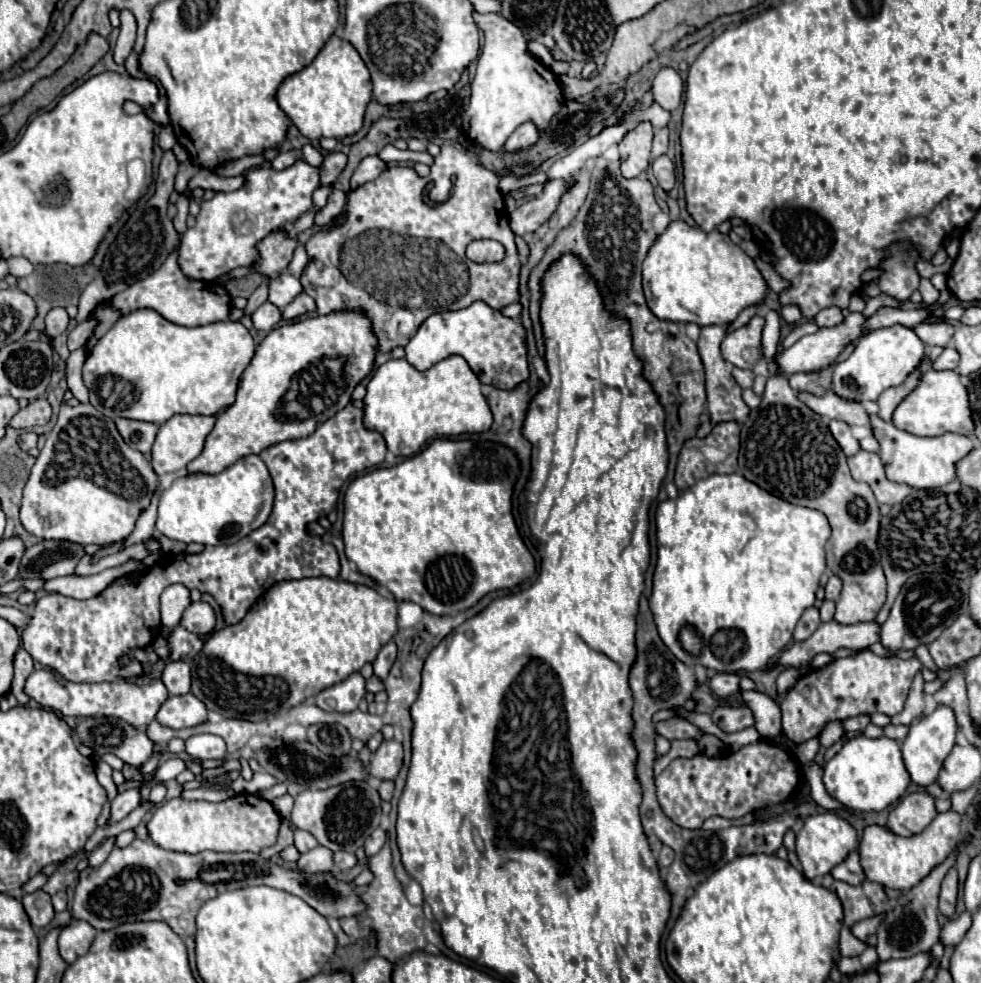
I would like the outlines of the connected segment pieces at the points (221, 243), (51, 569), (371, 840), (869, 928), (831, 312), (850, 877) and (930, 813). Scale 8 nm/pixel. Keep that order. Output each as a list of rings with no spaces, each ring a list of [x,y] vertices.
[[[299,160],[285,172],[273,168],[255,168],[247,172],[245,186],[235,192],[215,194],[213,200],[201,202],[197,224],[187,228],[179,246],[179,266],[185,276],[193,280],[211,282],[239,266],[249,266],[257,258],[255,242],[265,238],[271,230],[283,228],[287,222],[305,214],[313,202],[311,194],[319,186],[319,168]]]
[[[41,540],[35,546],[27,548],[27,552],[23,554],[19,576],[41,580],[69,576],[73,574],[81,558],[83,558],[83,546],[65,540]]]
[[[377,828],[377,830],[365,840],[365,854],[367,854],[367,856],[377,854],[383,844],[385,844],[385,832],[383,832],[381,828]]]
[[[867,918],[865,922],[857,922],[857,924],[851,928],[851,932],[853,932],[855,938],[867,940],[867,936],[877,930],[877,926],[879,926],[879,918]]]
[[[831,306],[831,308],[821,310],[821,312],[815,316],[815,320],[817,320],[817,326],[819,326],[819,328],[833,328],[833,326],[841,324],[841,322],[845,320],[845,316],[843,316],[841,308]]]
[[[853,852],[849,854],[849,858],[841,864],[837,864],[833,870],[831,870],[831,876],[835,880],[841,880],[845,884],[851,884],[851,886],[857,886],[865,880],[865,874],[863,874],[863,868],[859,864],[859,854]]]
[[[909,794],[889,814],[887,828],[897,836],[907,838],[923,832],[935,816],[935,800],[929,794]]]

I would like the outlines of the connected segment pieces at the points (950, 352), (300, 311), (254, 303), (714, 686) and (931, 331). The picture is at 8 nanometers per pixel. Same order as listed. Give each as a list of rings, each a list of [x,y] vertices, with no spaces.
[[[947,346],[945,350],[943,350],[943,354],[933,362],[933,368],[935,370],[957,370],[957,366],[959,366],[959,354],[957,354],[957,350],[953,348],[953,346]]]
[[[301,292],[293,302],[289,302],[281,310],[281,314],[283,314],[285,320],[293,320],[293,318],[299,318],[299,316],[303,316],[307,312],[313,312],[313,310],[315,310],[315,300],[311,296],[307,296],[305,292]]]
[[[265,278],[263,284],[247,298],[247,306],[245,306],[245,310],[243,310],[243,316],[251,316],[251,314],[267,300],[267,280],[269,280],[269,278]]]
[[[715,674],[709,680],[709,690],[717,698],[729,698],[739,690],[739,676],[737,674]]]
[[[943,322],[937,326],[929,326],[929,324],[917,324],[915,334],[927,344],[927,346],[947,346],[953,338],[953,324]]]

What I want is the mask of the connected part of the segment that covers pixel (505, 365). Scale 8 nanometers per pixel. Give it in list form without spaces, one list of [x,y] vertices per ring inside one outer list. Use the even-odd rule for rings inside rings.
[[[473,302],[473,306],[465,310],[429,316],[405,346],[405,358],[417,370],[429,370],[433,364],[445,360],[447,356],[459,354],[467,360],[467,364],[483,384],[513,388],[529,376],[527,346],[523,342],[523,336],[525,330],[517,320],[505,318],[499,310],[485,306],[485,302]]]

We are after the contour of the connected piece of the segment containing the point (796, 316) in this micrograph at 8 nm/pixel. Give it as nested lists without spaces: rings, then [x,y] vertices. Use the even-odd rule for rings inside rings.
[[[787,305],[781,309],[781,317],[788,323],[796,324],[802,318],[800,309],[796,305]]]

